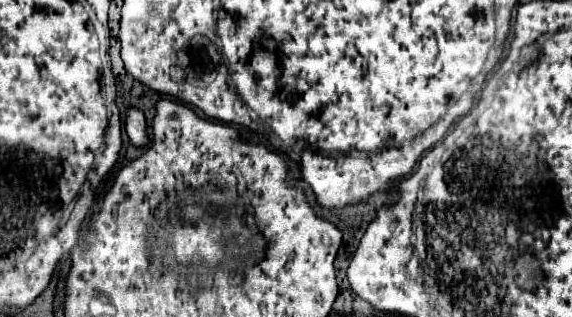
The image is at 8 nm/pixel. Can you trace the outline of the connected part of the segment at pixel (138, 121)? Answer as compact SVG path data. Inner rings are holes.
M130 106L128 114L126 114L126 134L130 138L130 142L138 148L144 148L148 144L148 136L146 136L146 120L142 110Z

